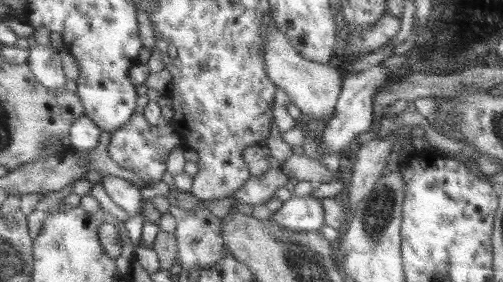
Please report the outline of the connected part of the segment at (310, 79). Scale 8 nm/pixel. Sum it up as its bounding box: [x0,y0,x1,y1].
[264,22,343,122]

